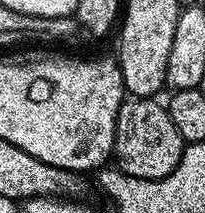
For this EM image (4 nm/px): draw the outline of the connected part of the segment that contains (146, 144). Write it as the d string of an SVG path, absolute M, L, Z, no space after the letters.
M154 99L123 100L116 119L113 156L117 168L140 180L158 181L169 176L180 163L184 150L182 136L176 131L176 123L172 123L169 108L158 103Z

